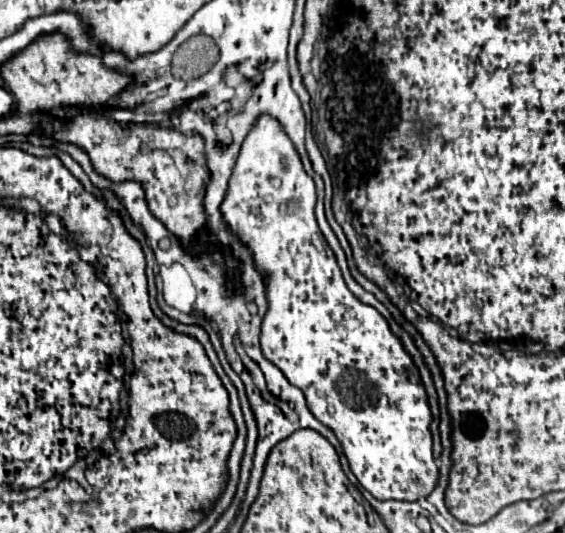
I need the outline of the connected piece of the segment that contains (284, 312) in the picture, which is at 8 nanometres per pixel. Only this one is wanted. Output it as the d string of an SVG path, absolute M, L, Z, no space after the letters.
M260 115L248 137L244 139L242 143L242 149L240 149L240 155L238 155L238 161L236 161L236 167L234 167L234 173L232 173L232 179L230 179L230 189L226 193L226 201L222 203L222 215L224 215L224 221L226 225L230 225L230 229L234 233L238 233L238 237L250 247L250 251L254 253L254 261L258 265L258 269L262 269L266 273L266 295L268 295L268 313L262 321L262 335L260 335L260 345L262 345L262 353L268 361L272 361L282 373L284 377L296 385L298 389L302 389L306 401L308 401L308 409L312 411L312 415L324 423L326 427L330 427L334 431L334 435L338 437L340 445L342 445L342 451L344 455L348 457L348 463L350 463L350 469L352 473L356 475L358 483L370 491L376 499L380 501L388 501L388 499L396 499L396 501L418 501L418 499L424 499L432 493L432 489L436 487L438 483L438 467L434 463L434 455L432 455L432 431L430 431L430 423L432 423L432 411L430 411L430 405L428 405L428 395L426 395L426 389L424 385L412 385L410 383L410 377L408 373L414 371L418 373L412 357L408 355L408 351L404 349L400 337L396 337L388 325L388 321L370 305L364 305L360 299L354 297L354 293L346 287L344 283L344 277L340 273L340 267L336 263L336 257L332 253L332 249L326 245L320 229L318 229L318 223L316 223L316 217L314 217L314 205L316 205L316 185L312 181L312 177L306 175L304 167L302 167L302 161L300 161L300 155L294 147L294 143L290 141L290 137L284 133L280 121L272 115Z

